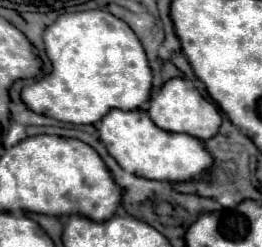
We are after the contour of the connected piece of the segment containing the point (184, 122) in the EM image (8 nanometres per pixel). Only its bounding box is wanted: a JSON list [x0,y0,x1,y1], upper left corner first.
[149,78,221,140]

